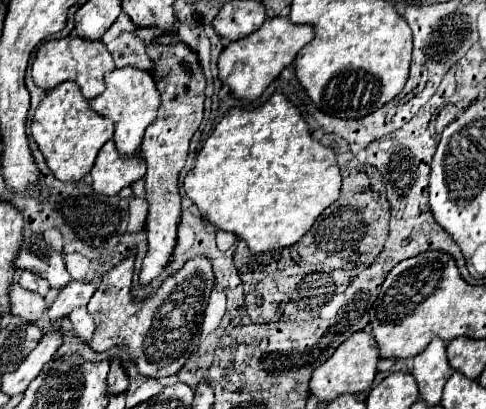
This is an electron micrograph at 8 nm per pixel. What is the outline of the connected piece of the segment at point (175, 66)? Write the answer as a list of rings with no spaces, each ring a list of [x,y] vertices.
[[[157,37],[153,45],[147,45],[147,55],[155,65],[153,77],[155,77],[155,85],[161,93],[161,107],[157,113],[155,123],[151,123],[145,131],[145,139],[143,145],[139,149],[145,165],[147,165],[147,175],[145,175],[145,193],[147,193],[147,203],[149,203],[149,211],[147,211],[147,221],[145,221],[145,233],[147,233],[147,255],[143,259],[141,265],[141,273],[139,273],[139,285],[145,287],[149,285],[153,279],[159,277],[159,273],[165,269],[165,265],[169,263],[175,243],[177,243],[177,227],[179,227],[179,215],[181,215],[181,195],[177,189],[177,177],[179,171],[185,165],[187,159],[187,149],[189,149],[189,139],[193,137],[193,133],[197,131],[197,127],[201,125],[203,119],[203,101],[205,101],[205,77],[203,71],[199,67],[199,59],[197,55],[181,41],[171,41],[167,37],[169,43],[161,43],[165,37]]]

